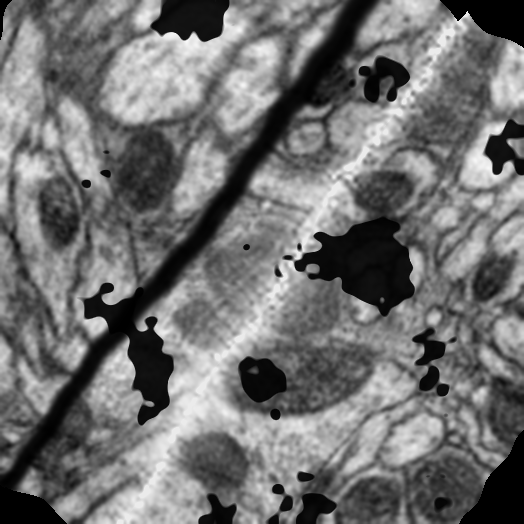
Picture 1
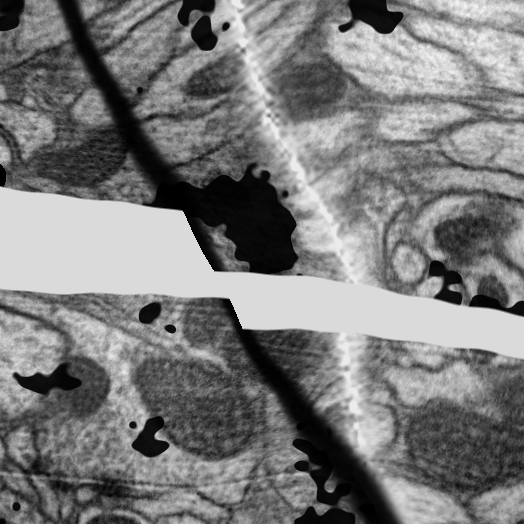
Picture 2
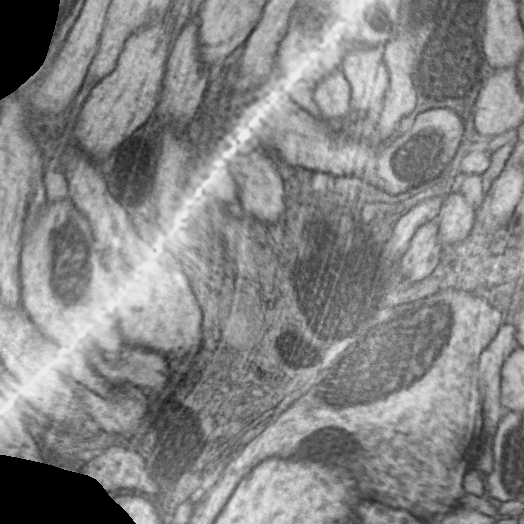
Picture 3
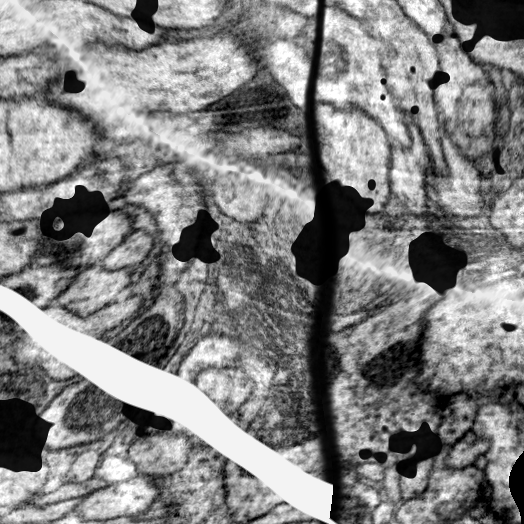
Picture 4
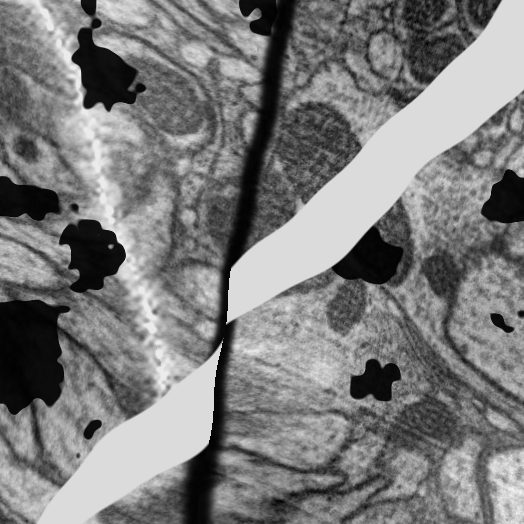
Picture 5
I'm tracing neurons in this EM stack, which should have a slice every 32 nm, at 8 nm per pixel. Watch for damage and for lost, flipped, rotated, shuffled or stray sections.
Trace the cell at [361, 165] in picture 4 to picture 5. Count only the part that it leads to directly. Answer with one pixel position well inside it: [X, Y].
[303, 441]

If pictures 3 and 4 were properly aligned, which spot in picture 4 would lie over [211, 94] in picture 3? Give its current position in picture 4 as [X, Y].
[128, 147]

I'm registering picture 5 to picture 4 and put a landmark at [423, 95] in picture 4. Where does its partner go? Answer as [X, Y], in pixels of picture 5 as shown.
[332, 513]

